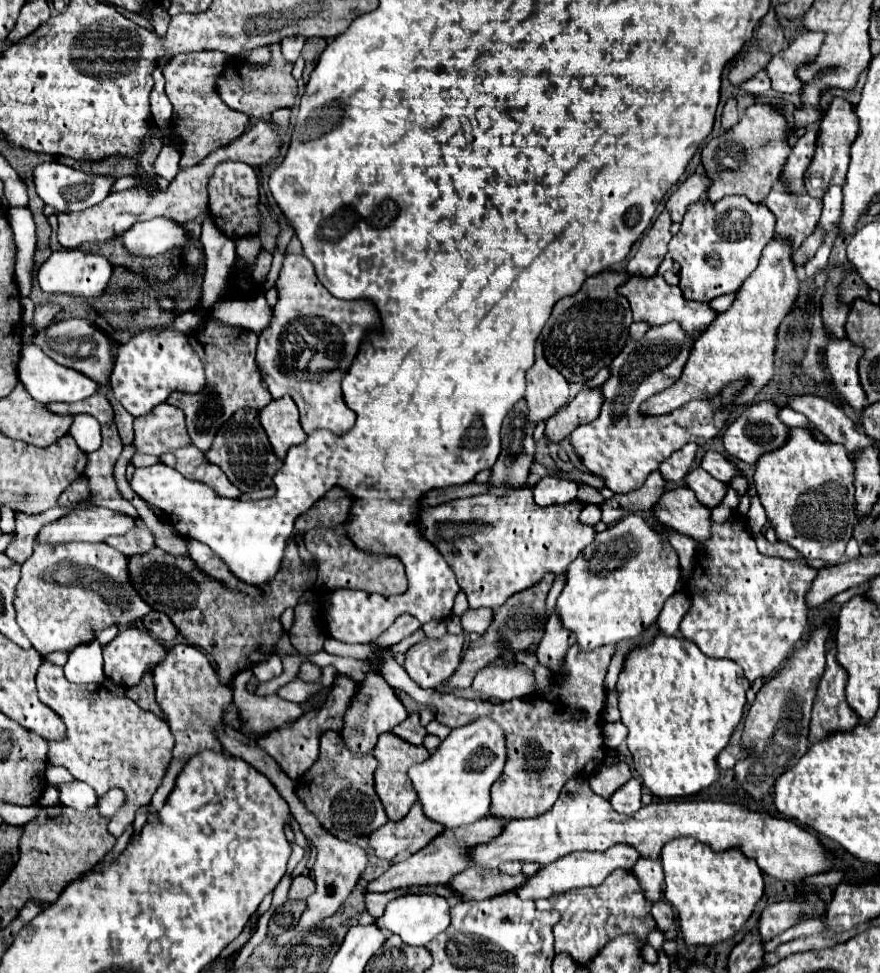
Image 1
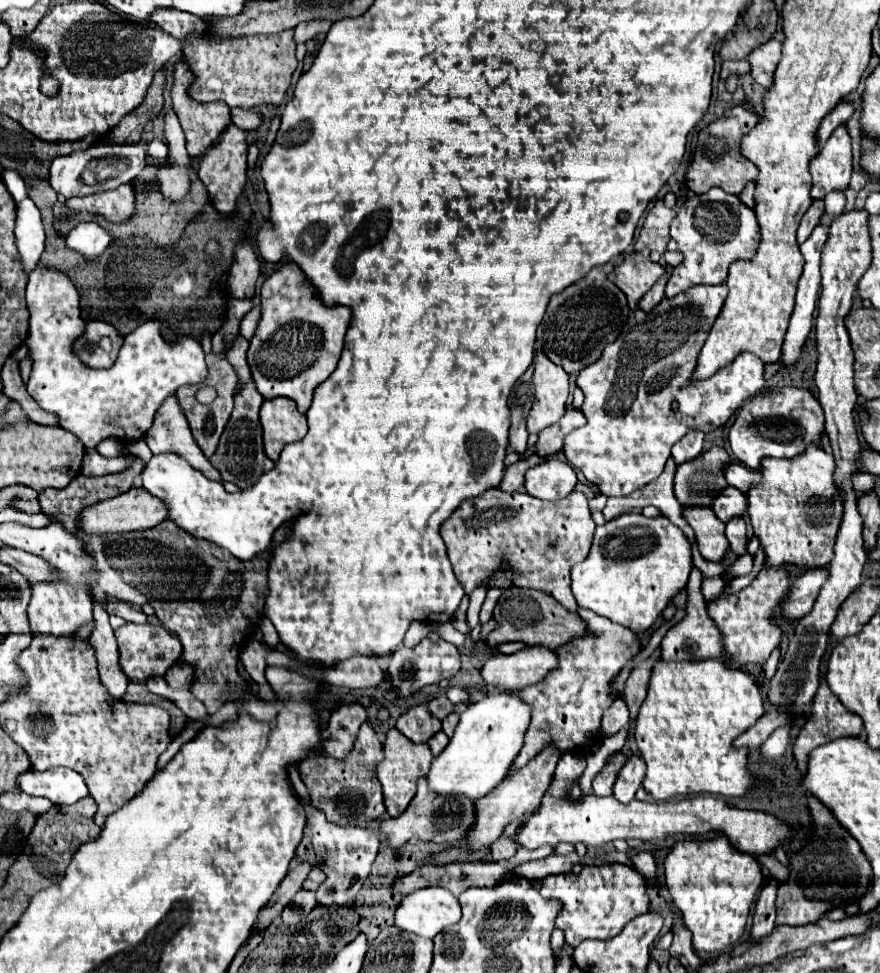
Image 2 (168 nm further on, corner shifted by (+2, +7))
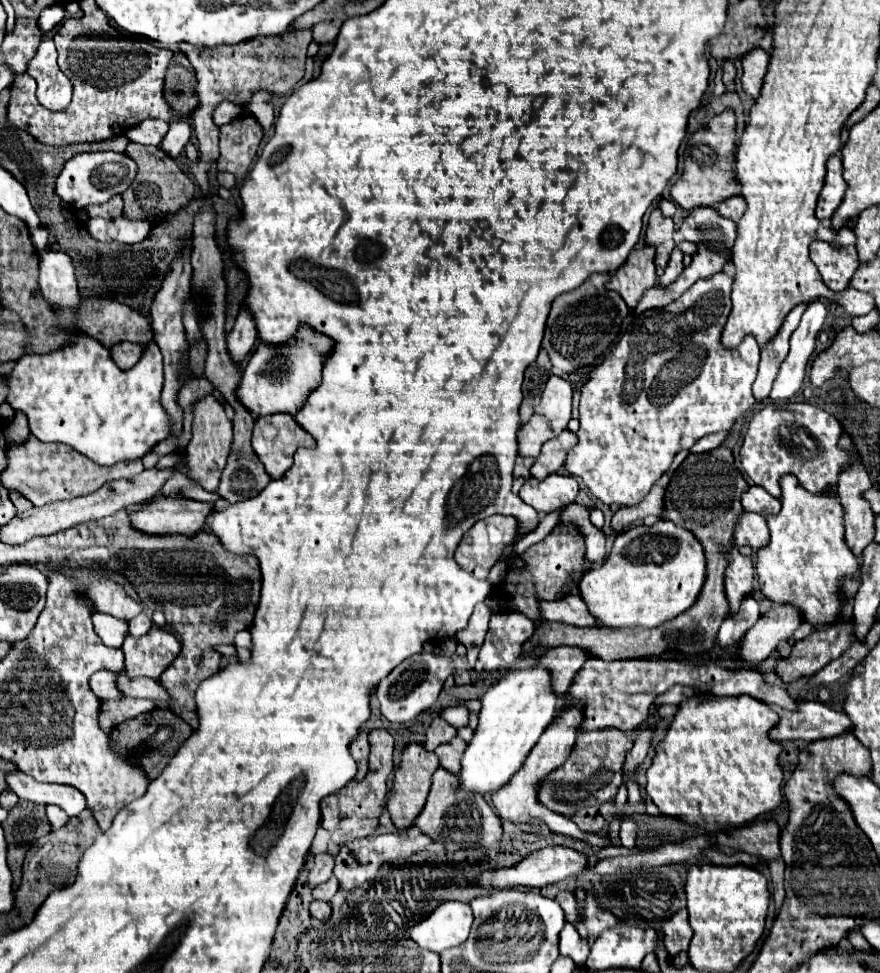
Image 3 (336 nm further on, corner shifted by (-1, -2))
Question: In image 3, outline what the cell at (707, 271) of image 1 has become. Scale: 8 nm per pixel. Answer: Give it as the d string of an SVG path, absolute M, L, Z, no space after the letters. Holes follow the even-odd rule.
M700 206L694 208L682 222L680 230L684 240L696 244L696 254L692 254L692 262L690 266L684 268L684 272L678 276L678 280L668 286L668 288L652 288L650 292L646 292L646 296L642 296L642 300L638 302L638 308L634 310L634 314L642 314L646 310L654 310L654 308L664 308L666 304L674 302L676 298L680 298L696 280L704 280L704 278L712 278L714 274L722 272L724 266L730 262L730 252L736 240L736 222L730 218L722 218L716 208L710 206Z

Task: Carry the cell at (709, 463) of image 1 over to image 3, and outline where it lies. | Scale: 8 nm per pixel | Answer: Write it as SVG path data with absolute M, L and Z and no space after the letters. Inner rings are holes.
M752 484L752 486L748 486L746 492L742 492L742 506L750 512L770 516L770 514L778 514L780 500L774 498L772 494L768 494L762 486Z

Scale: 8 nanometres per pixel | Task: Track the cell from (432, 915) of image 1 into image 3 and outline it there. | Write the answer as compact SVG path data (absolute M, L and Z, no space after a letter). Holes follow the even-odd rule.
M446 900L432 914L408 930L410 938L424 950L442 952L462 944L472 926L472 912L466 902Z

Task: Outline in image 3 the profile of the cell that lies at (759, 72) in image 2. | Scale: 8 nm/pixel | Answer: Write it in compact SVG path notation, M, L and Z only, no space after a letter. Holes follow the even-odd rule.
M756 48L754 52L746 54L746 58L742 58L742 68L744 68L742 86L744 86L744 92L750 94L752 98L758 98L762 90L762 82L768 72L768 64L770 64L770 54L762 48Z

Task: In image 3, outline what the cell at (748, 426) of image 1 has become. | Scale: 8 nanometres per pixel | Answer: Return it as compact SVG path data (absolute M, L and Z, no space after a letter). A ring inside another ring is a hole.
M804 402L802 412L780 410L774 404L766 404L748 424L740 448L742 468L754 484L766 488L774 498L780 498L778 480L784 474L798 476L802 486L810 492L822 492L824 488L834 486L838 468L842 468L842 452L836 448L840 434L842 424L838 424L838 418L808 402Z

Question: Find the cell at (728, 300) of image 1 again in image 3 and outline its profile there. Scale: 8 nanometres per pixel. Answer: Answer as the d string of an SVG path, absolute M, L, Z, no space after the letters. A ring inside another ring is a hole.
M726 274L698 280L678 300L660 310L636 316L612 352L590 372L580 396L578 444L568 452L566 470L584 480L588 490L604 504L634 506L670 468L672 458L710 432L728 432L736 418L756 406L752 384L758 374L760 348L752 336L736 350L722 350L720 334L730 314L732 278Z

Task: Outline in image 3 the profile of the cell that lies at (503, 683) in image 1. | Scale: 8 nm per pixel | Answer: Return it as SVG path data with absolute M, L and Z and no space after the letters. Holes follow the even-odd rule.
M558 646L558 648L548 648L540 658L538 664L548 668L550 680L552 680L552 690L562 698L566 694L566 688L570 688L570 680L574 678L574 672L582 668L586 658L586 652L580 648L570 648L570 646Z

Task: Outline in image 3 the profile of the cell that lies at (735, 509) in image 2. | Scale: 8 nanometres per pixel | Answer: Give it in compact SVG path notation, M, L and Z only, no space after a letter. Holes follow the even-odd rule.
M742 510L742 514L738 516L738 522L734 526L734 544L752 546L756 550L756 548L762 548L762 544L766 544L766 540L768 540L766 518L756 512Z

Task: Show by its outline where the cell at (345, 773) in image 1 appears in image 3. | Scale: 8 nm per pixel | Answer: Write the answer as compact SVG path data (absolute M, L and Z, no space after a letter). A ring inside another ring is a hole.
M374 728L370 732L370 762L368 772L362 782L348 782L342 790L326 796L320 802L322 828L326 828L336 844L346 844L354 838L372 836L378 828L378 818L384 810L384 800L388 794L388 780L394 772L394 738L384 728Z

